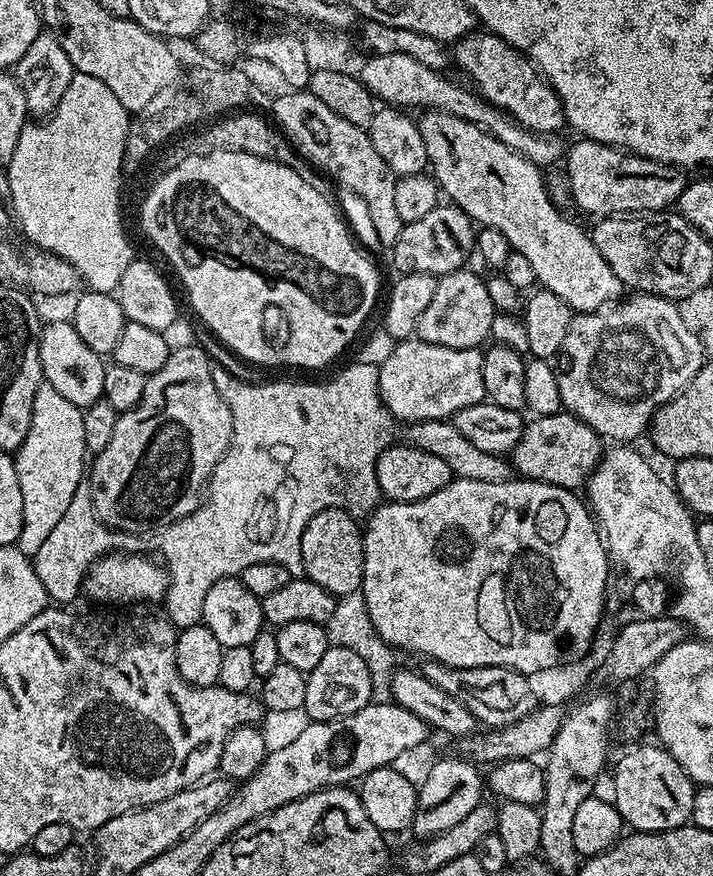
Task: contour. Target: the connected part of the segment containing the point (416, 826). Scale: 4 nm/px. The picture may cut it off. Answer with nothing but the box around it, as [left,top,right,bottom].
[411,754,486,838]

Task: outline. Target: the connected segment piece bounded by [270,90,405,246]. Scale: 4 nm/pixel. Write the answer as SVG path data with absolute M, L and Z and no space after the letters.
M284 90L277 100L275 97L271 101L270 116L313 169L329 172L341 189L355 192L366 202L380 243L384 246L396 244L405 226L402 218L398 218L394 199L398 177L386 166L378 150L374 150L374 142L370 142L367 131L354 126L354 122L346 122L346 118L338 118L334 110L329 110L307 90Z

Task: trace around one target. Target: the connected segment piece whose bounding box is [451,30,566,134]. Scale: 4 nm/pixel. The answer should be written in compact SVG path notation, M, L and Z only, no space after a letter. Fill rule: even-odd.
M473 30L462 37L461 40L455 41L451 53L455 67L457 69L460 67L473 80L471 83L474 85L475 91L479 92L484 99L489 100L495 108L500 108L509 116L513 116L524 128L529 128L531 132L541 134L556 134L561 131L560 127L562 129L565 127L564 107L558 98L558 94L548 85L548 81L540 75L540 71L536 69L535 64L519 50L511 48L502 38L498 38L487 30Z

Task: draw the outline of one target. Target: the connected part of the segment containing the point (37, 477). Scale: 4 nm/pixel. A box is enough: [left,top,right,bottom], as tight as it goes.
[14,386,86,498]

